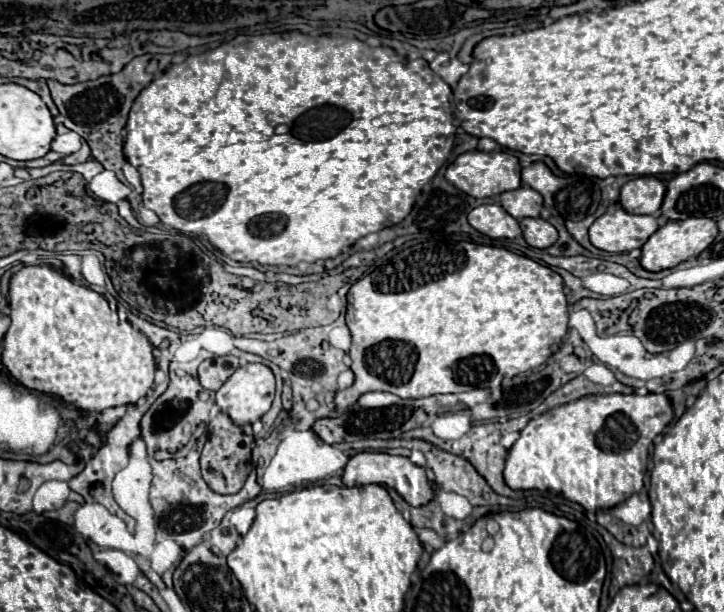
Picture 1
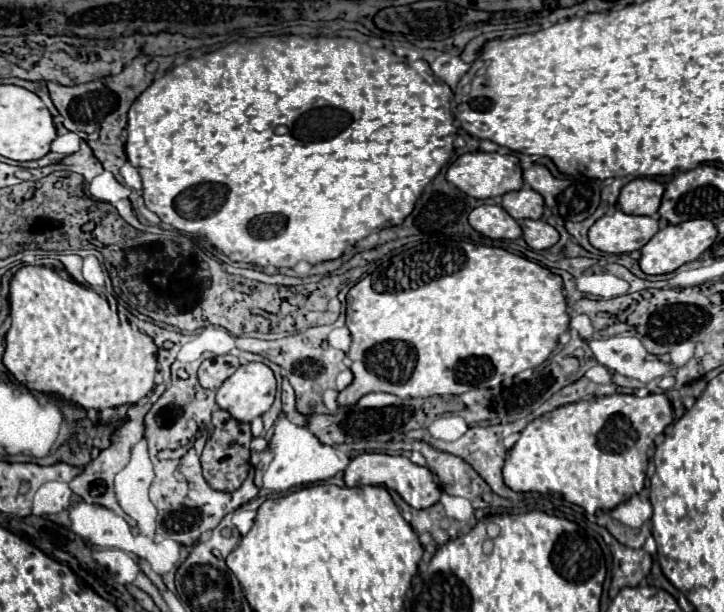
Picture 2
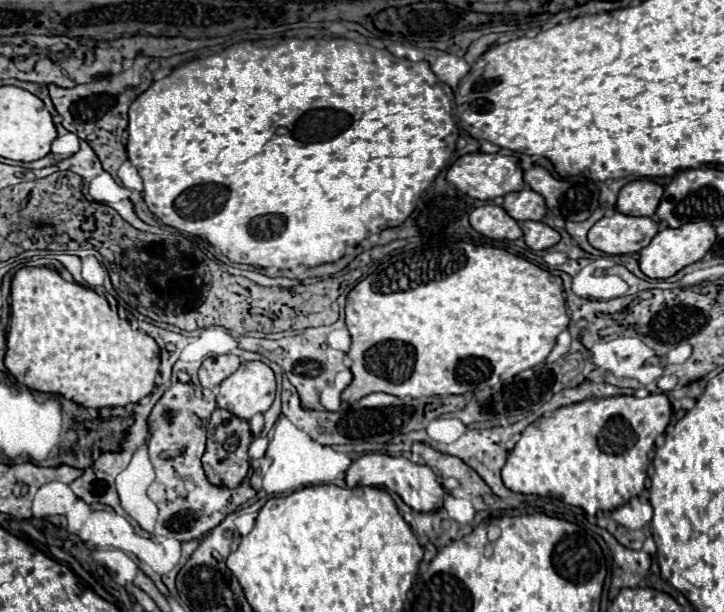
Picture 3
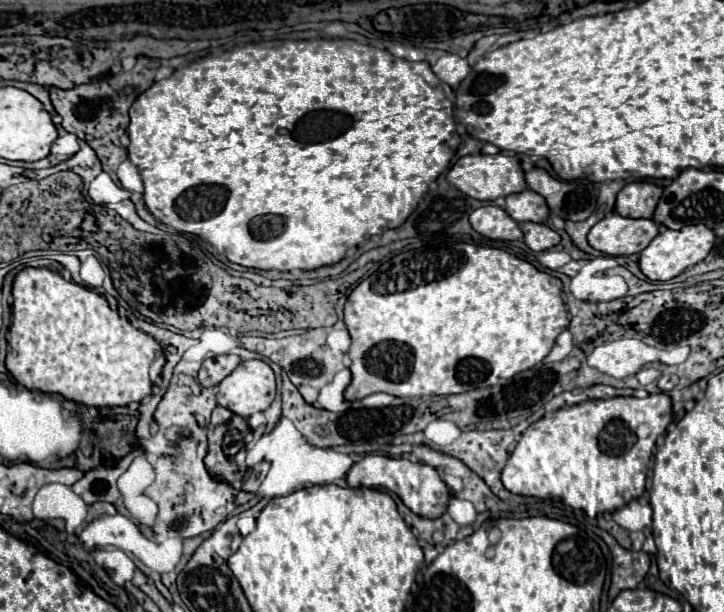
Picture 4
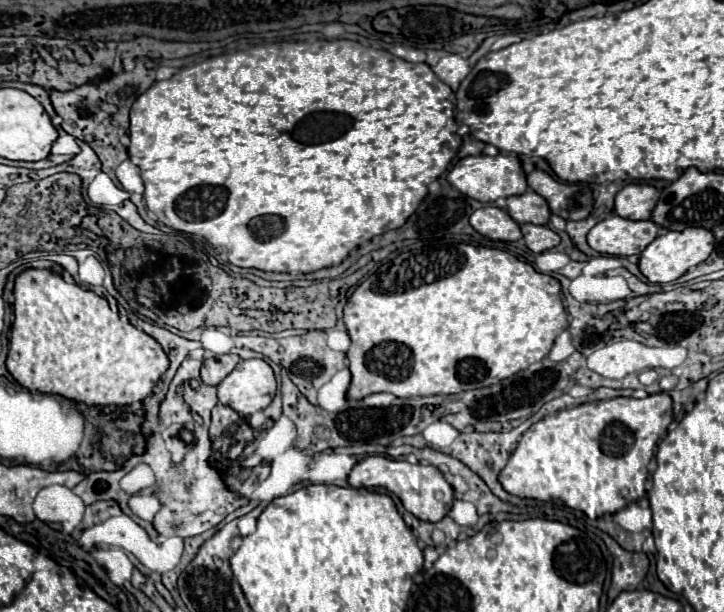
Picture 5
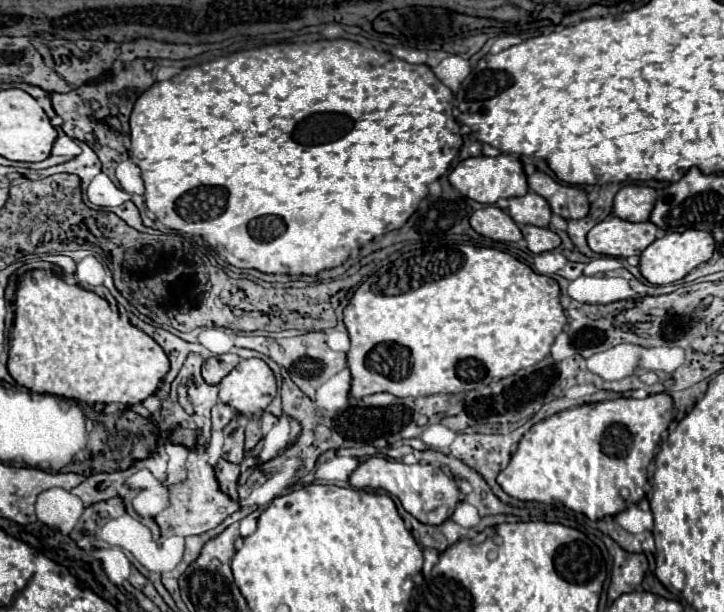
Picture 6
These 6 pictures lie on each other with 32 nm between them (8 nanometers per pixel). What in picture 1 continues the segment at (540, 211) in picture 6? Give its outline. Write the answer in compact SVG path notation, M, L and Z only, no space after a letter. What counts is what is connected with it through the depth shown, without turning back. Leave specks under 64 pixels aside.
M522 186L518 190L510 190L510 192L500 194L500 204L516 220L538 218L540 210L542 210L542 196L536 190Z

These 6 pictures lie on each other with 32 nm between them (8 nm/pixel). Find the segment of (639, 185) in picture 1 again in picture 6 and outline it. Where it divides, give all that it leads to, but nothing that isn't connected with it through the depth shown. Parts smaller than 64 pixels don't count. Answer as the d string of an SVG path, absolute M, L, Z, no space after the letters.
M624 186L614 198L614 214L628 222L648 222L656 192L648 186Z

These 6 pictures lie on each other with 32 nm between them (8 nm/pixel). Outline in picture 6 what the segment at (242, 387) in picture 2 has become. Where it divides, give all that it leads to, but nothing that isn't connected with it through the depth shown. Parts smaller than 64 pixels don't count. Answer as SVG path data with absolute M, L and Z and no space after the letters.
M260 358L240 360L240 364L218 384L220 402L230 404L236 412L256 414L276 396L276 378Z

